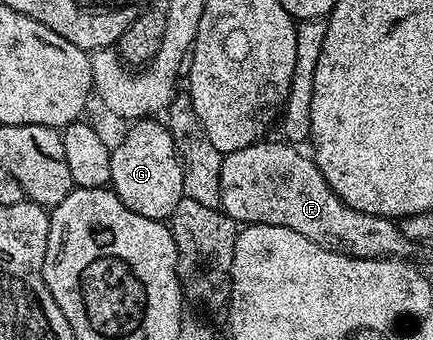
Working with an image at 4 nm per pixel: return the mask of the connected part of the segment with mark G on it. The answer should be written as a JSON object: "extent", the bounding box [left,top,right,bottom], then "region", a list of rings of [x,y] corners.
{"extent":[109,118,184,222],"region":[[[143,118],[131,123],[126,137],[110,149],[112,174],[109,187],[136,214],[163,222],[169,221],[176,206],[184,199],[184,174],[178,148],[165,123]]]}

